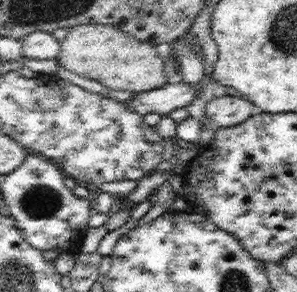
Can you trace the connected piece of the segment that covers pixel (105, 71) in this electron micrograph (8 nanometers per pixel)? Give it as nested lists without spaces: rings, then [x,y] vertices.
[[[94,23],[75,26],[69,30],[63,49],[63,54],[59,61],[65,68],[75,72],[77,75],[98,81],[109,90],[131,91],[141,94],[163,88],[163,86],[167,86],[171,82],[167,78],[167,72],[165,72],[165,60],[159,56],[157,46],[143,42],[114,25]]]

